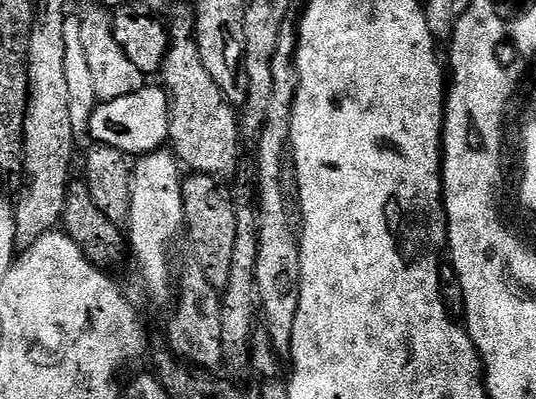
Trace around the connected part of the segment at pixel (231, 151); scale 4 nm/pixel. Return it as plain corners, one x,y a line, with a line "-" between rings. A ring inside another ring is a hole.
177,18
167,29
167,46
159,72
163,86
170,98
169,101
169,137
171,151
182,164
189,166
190,172
198,175
215,175
226,177
237,167
237,143
242,142
239,115
234,104
225,100
225,95
211,81
211,73
203,66
203,57
199,57
199,45
195,38
195,25
189,18

